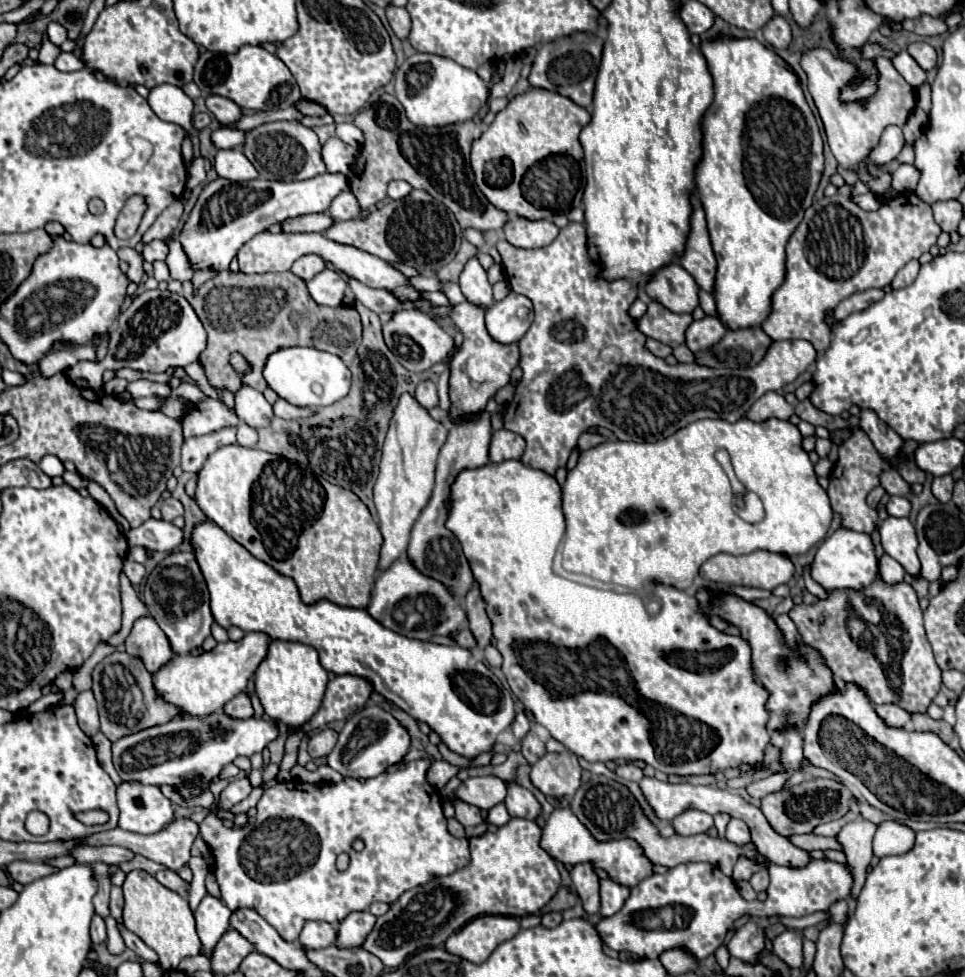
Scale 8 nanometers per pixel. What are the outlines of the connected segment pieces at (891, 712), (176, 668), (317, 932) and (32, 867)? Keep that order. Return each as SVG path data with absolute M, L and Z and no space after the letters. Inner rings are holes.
M877 705L875 711L891 727L899 727L899 729L909 729L911 727L911 715L905 709L901 709L899 705Z
M247 633L243 641L219 643L213 651L201 653L199 657L175 655L167 665L153 673L153 689L159 699L179 709L179 717L211 715L247 687L247 681L267 653L269 641L271 639L263 633Z
M307 921L299 935L299 945L303 945L309 951L317 951L335 943L335 937L337 937L337 931L333 925L325 921Z
M13 861L13 863L7 865L9 877L15 883L21 883L21 885L29 885L31 881L35 881L39 877L45 877L49 873L55 873L55 871L57 871L55 867L39 863L39 861Z

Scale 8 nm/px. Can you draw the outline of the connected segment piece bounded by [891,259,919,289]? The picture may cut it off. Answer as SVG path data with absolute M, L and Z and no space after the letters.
M913 259L913 261L909 261L903 269L899 269L899 273L895 275L891 287L893 287L893 289L899 289L899 287L907 287L907 285L911 285L911 283L915 281L917 273L919 273L919 261Z

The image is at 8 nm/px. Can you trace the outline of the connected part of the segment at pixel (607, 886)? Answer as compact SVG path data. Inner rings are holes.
M601 879L601 911L599 913L603 917L615 915L623 907L629 893L631 891L627 887L623 887L611 879Z

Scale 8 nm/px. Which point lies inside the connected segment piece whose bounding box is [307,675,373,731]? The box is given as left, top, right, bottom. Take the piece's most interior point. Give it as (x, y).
(344, 694)

